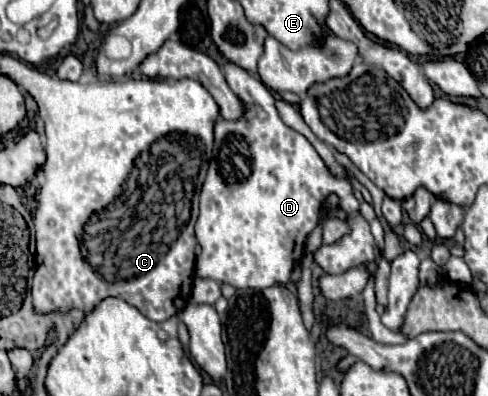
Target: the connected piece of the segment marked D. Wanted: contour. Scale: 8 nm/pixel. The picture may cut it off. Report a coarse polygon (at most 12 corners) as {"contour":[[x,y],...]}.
{"contour":[[225,64],[245,112],[215,122],[195,278],[289,282],[329,194],[360,203]]}

